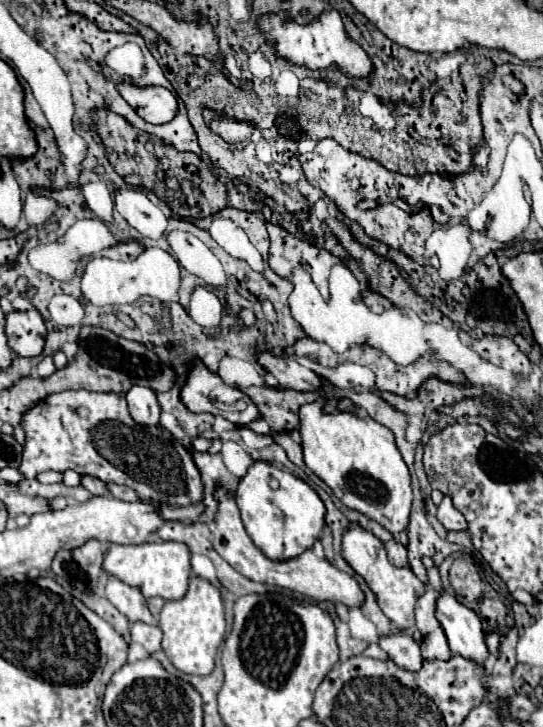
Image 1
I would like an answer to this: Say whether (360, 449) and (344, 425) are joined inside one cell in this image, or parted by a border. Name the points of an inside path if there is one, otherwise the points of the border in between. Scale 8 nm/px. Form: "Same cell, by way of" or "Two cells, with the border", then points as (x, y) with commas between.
Same cell, by way of (351, 437)

